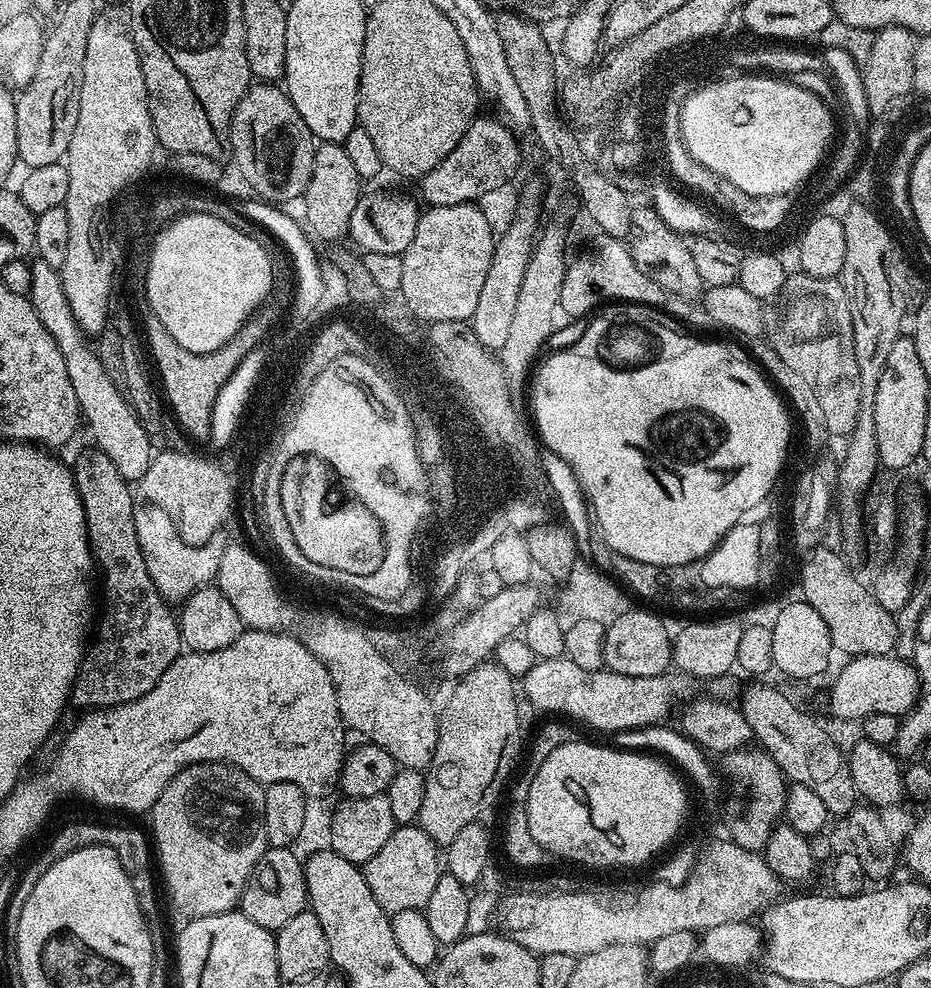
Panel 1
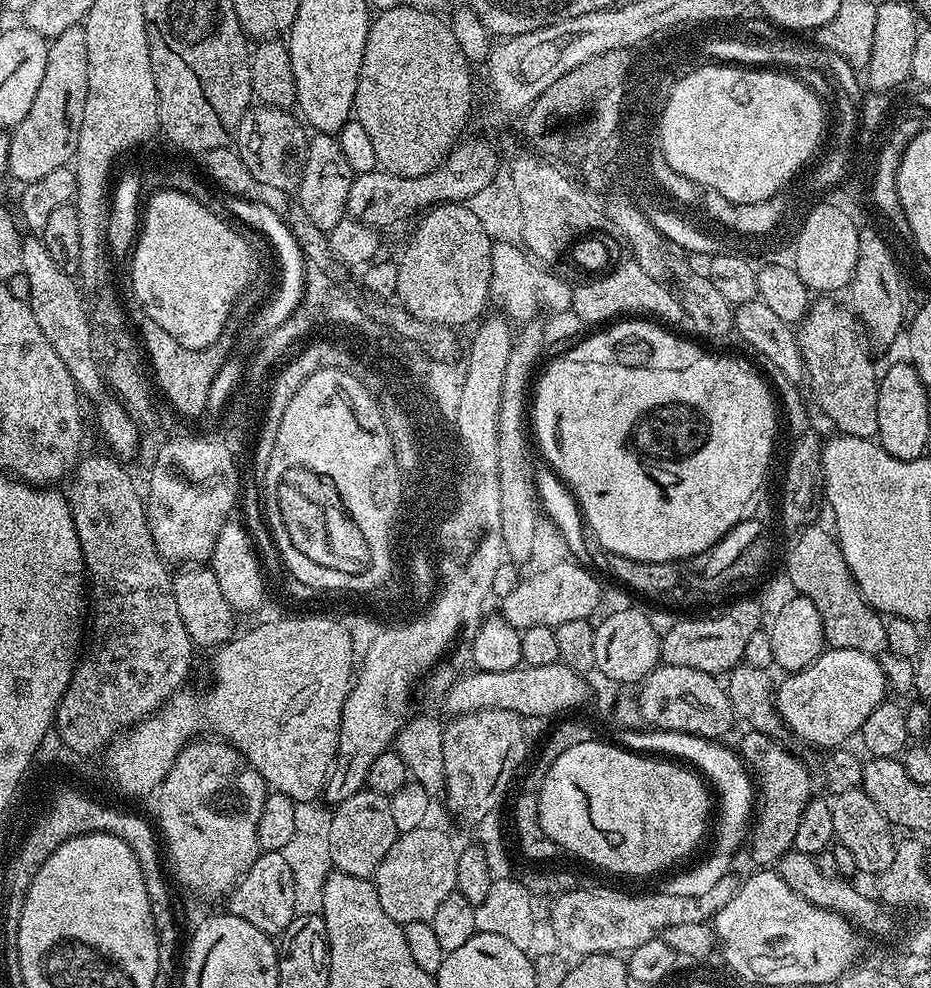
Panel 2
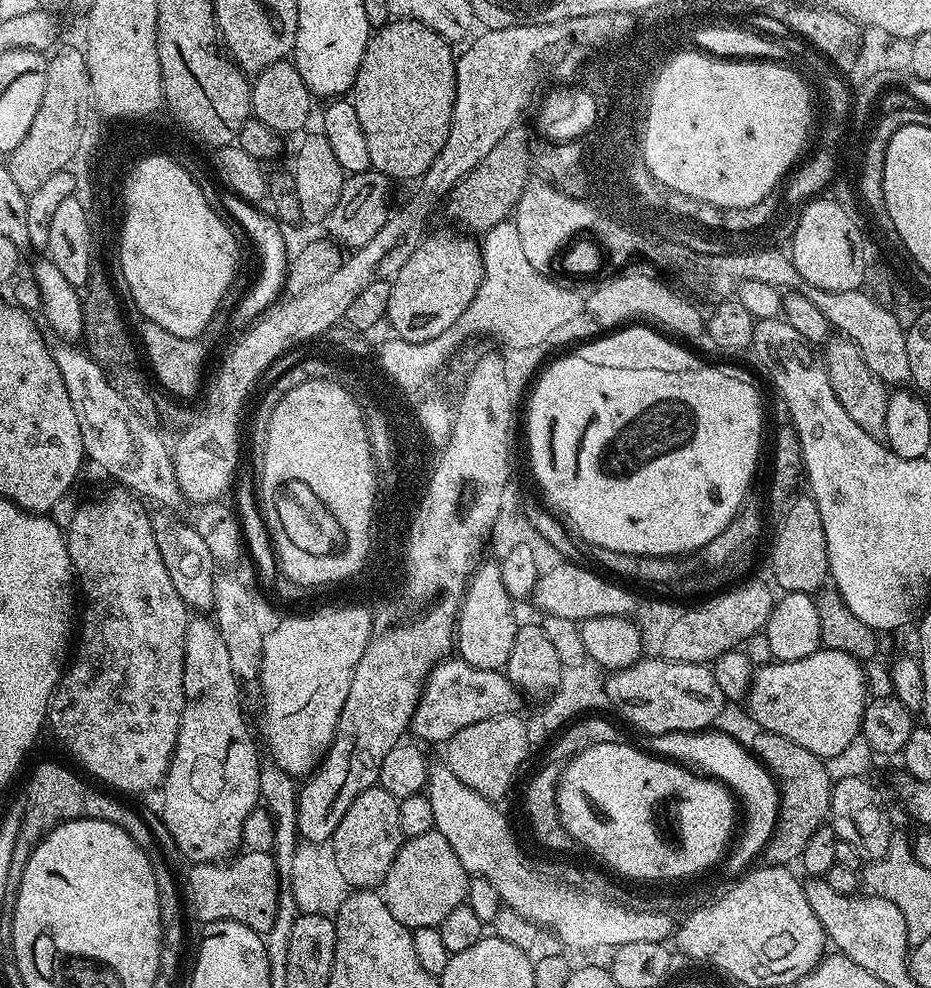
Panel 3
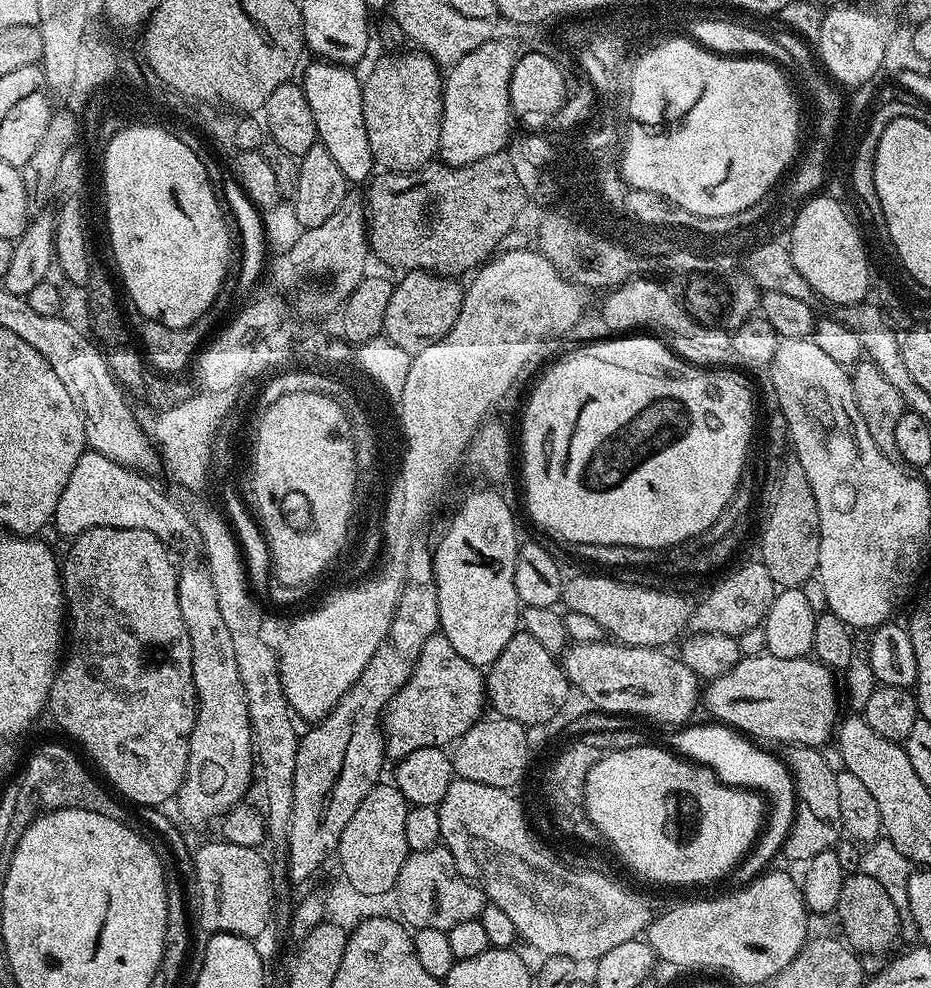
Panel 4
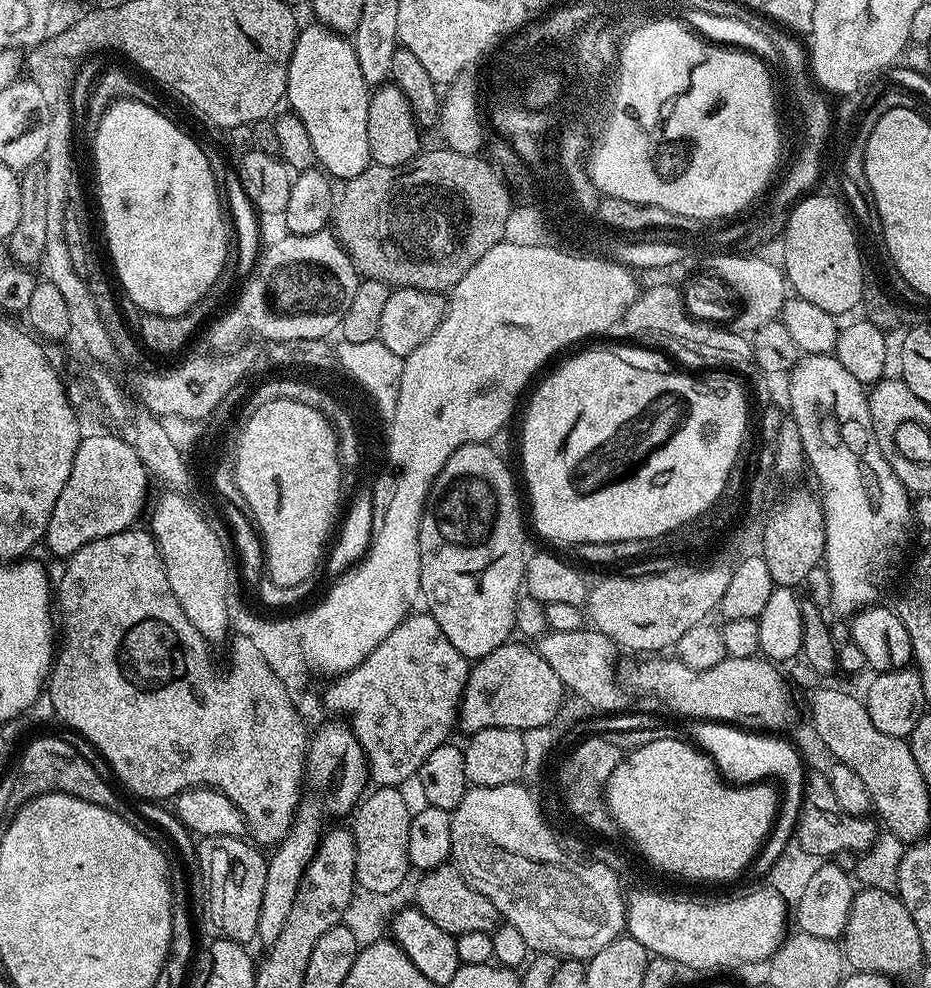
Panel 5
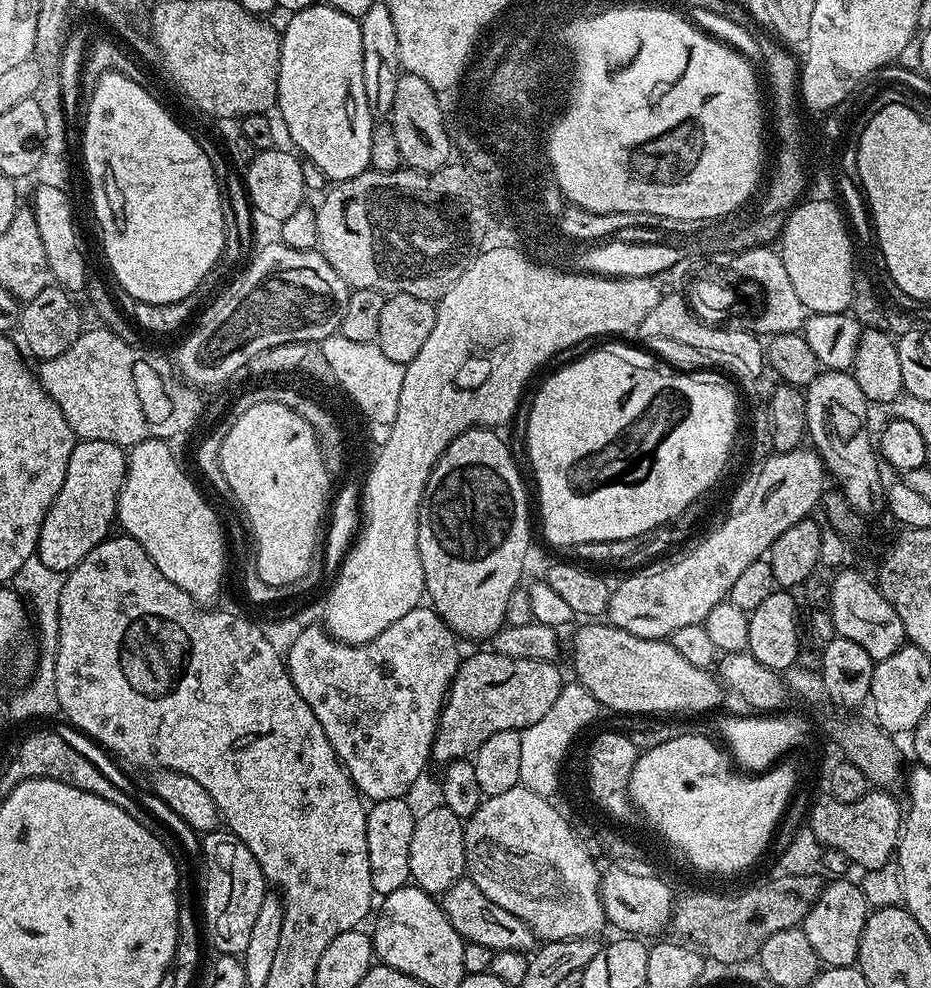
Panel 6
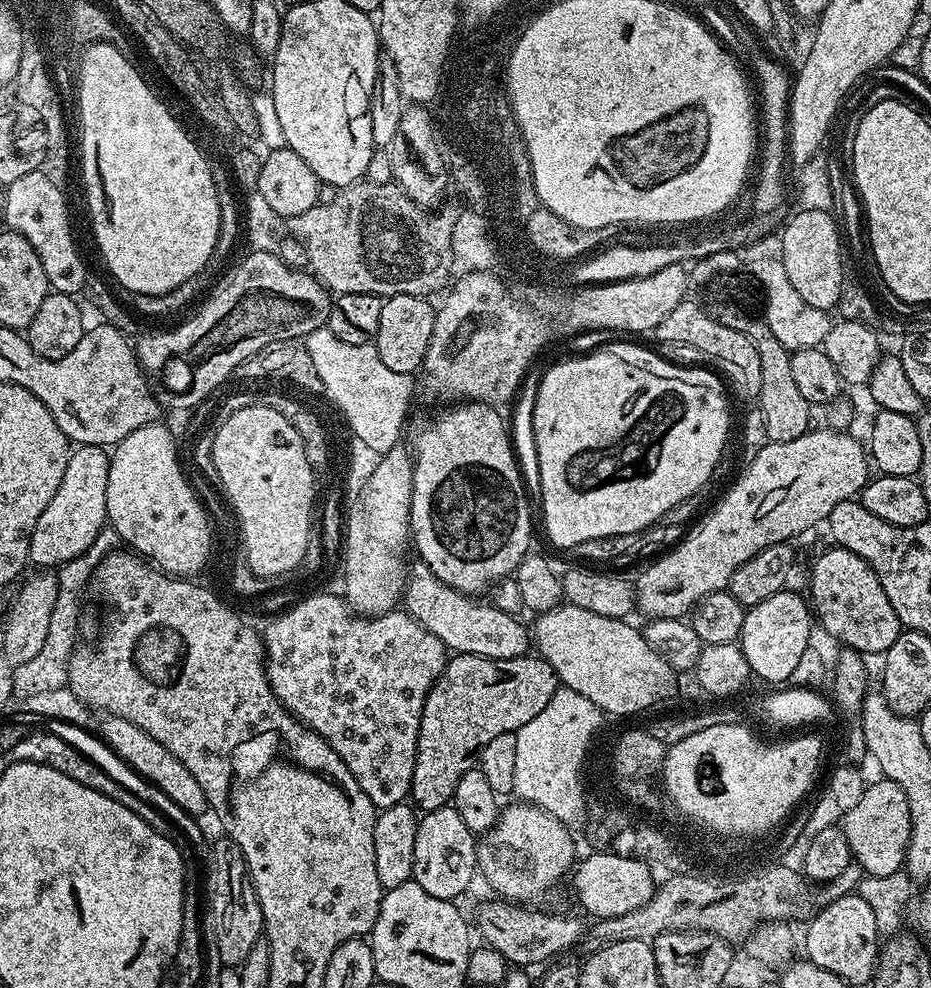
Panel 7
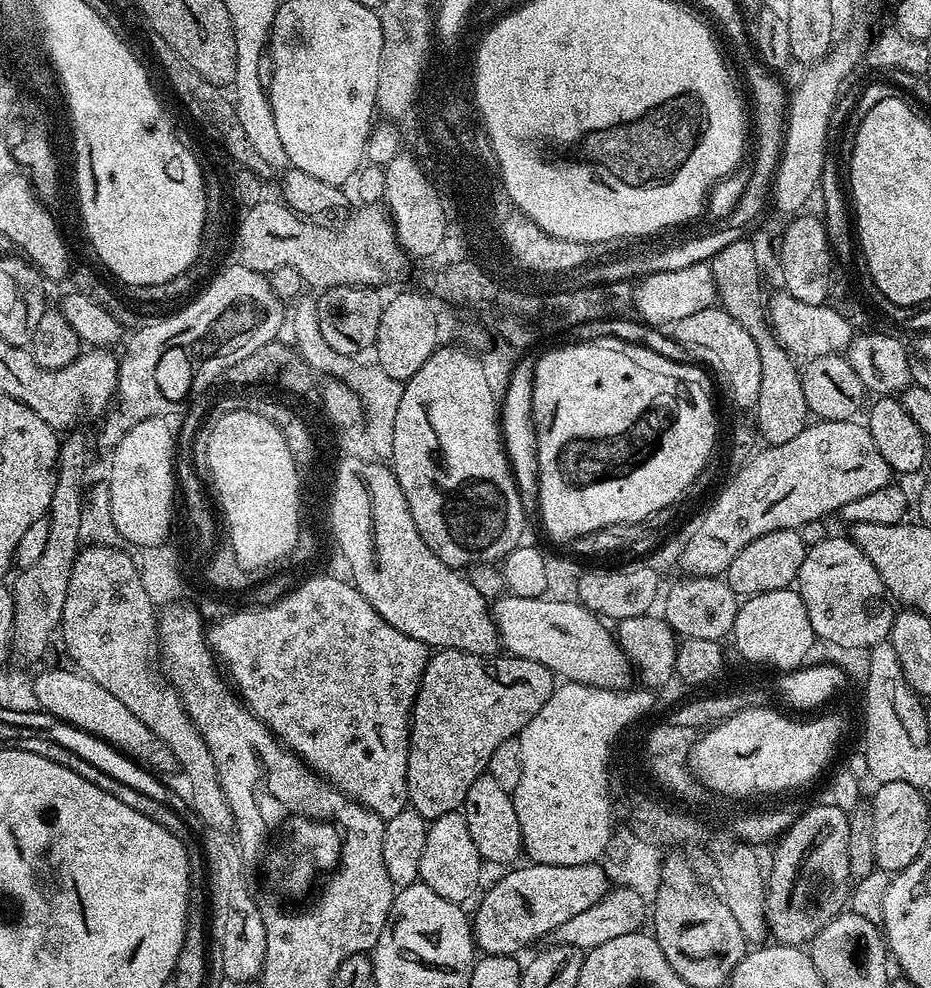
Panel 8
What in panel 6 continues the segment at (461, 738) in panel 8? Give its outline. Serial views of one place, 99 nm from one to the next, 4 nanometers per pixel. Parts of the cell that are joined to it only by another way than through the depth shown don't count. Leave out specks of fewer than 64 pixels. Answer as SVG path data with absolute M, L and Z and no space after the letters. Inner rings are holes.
M495 650L465 655L448 687L448 698L440 711L432 760L447 766L453 760L471 757L490 734L502 730L520 732L534 726L554 706L562 687L555 663L530 658L510 658Z

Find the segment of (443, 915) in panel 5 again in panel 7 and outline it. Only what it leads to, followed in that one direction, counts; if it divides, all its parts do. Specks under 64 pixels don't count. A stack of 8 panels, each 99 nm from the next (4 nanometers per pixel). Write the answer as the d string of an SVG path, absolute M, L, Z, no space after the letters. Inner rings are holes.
M491 898L476 912L474 928L480 931L480 936L487 947L498 950L512 966L529 966L528 964L549 963L559 952L572 948L586 936L586 924L576 916L547 916L544 912L531 912L531 907L521 906L503 898Z

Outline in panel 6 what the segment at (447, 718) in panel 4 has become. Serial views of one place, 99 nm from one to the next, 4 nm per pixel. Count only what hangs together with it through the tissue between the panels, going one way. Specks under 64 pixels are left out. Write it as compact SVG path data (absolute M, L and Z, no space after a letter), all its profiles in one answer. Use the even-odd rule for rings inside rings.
M421 606L410 610L403 618L398 618L394 626L386 626L378 638L370 638L370 642L359 646L354 644L344 644L340 640L334 640L327 631L320 626L304 627L301 633L294 638L294 642L286 651L286 663L288 666L288 677L294 682L298 694L306 698L306 706L314 710L314 718L322 722L322 730L326 730L326 738L330 746L336 751L336 757L348 770L348 775L352 777L352 783L356 785L356 791L361 797L369 801L389 800L390 798L404 798L408 791L416 784L416 779L424 772L424 767L432 760L432 743L436 737L436 727L440 721L440 711L444 709L444 701L448 698L448 687L452 684L454 674L458 670L462 659L462 651L458 645L458 637L448 623L438 615L436 609L431 606Z

